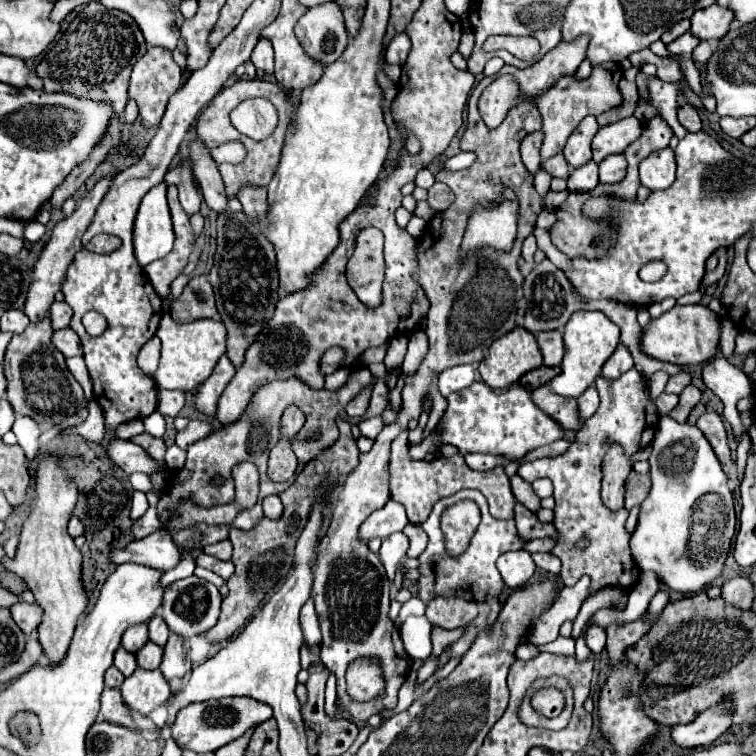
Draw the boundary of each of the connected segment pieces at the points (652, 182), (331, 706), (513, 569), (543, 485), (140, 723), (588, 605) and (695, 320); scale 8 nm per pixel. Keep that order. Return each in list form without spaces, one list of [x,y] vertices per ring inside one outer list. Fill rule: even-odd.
[[[667,146],[663,150],[657,150],[649,154],[639,164],[639,176],[641,184],[649,190],[665,190],[675,180],[675,156],[673,150]]]
[[[329,674],[329,680],[327,680],[327,690],[325,690],[325,712],[327,716],[331,718],[337,718],[337,710],[335,710],[335,676]]]
[[[527,550],[517,552],[505,552],[497,560],[497,570],[505,582],[507,588],[515,590],[521,584],[525,584],[535,574],[535,562]]]
[[[535,480],[533,482],[533,490],[535,490],[535,494],[543,500],[543,498],[549,498],[549,496],[553,496],[553,486],[549,484],[549,480]]]
[[[105,688],[103,690],[103,694],[101,694],[101,716],[107,722],[121,724],[121,726],[131,728],[131,730],[149,730],[149,732],[159,734],[159,728],[147,716],[131,710],[123,702],[119,688]]]
[[[605,588],[601,592],[597,592],[595,596],[587,598],[585,604],[581,606],[577,618],[573,620],[573,630],[571,632],[571,638],[579,638],[581,632],[585,630],[587,626],[587,620],[593,612],[597,612],[599,608],[619,608],[619,606],[625,606],[627,604],[627,592],[623,590],[617,590],[617,588]]]
[[[701,304],[675,306],[645,326],[639,346],[643,354],[661,362],[679,366],[703,364],[715,356],[719,346],[719,332],[721,332],[721,322],[707,306]]]

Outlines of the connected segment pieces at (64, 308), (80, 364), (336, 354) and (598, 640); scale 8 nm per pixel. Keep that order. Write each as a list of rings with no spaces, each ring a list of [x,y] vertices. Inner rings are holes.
[[[53,302],[51,304],[51,322],[53,322],[53,328],[55,330],[61,330],[61,328],[67,328],[69,322],[71,322],[71,308],[67,302]]]
[[[77,356],[72,358],[66,358],[65,360],[69,372],[75,376],[75,380],[81,384],[81,388],[85,390],[85,398],[87,400],[93,400],[93,390],[91,390],[91,378],[87,374],[87,368],[85,368],[85,361],[83,356]]]
[[[331,348],[329,352],[325,352],[325,356],[323,356],[323,360],[321,360],[321,372],[323,372],[323,374],[335,372],[335,370],[339,368],[341,360],[343,360],[341,348]]]
[[[595,624],[589,626],[587,632],[585,632],[585,636],[587,636],[587,648],[593,654],[603,652],[603,648],[605,648],[605,630],[601,626],[595,626]]]

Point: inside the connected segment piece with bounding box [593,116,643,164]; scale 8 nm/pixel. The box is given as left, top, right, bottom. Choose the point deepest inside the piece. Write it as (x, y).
(612, 139)

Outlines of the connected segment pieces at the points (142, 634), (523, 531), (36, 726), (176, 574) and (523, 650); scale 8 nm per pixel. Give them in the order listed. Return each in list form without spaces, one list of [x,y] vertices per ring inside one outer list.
[[[137,624],[137,626],[131,626],[125,630],[123,634],[123,648],[129,650],[131,654],[135,654],[145,642],[147,642],[147,624]]]
[[[515,504],[515,522],[517,522],[517,534],[521,540],[529,542],[535,538],[545,538],[553,536],[555,528],[551,524],[543,524],[535,518],[533,512],[529,512],[525,506]]]
[[[19,712],[9,722],[9,729],[13,736],[19,736],[19,727],[27,725],[30,729],[30,736],[35,738],[41,734],[41,728],[38,717],[32,712]]]
[[[181,552],[181,562],[179,562],[175,568],[171,568],[169,572],[163,574],[161,584],[167,586],[167,584],[171,584],[171,582],[175,582],[175,580],[179,580],[179,578],[191,576],[193,570],[195,570],[195,558],[193,558],[193,554],[191,554],[191,552]]]
[[[530,642],[518,646],[518,648],[515,651],[517,659],[525,661],[534,658],[539,653],[540,651],[538,650],[538,648],[535,645],[531,644]]]

